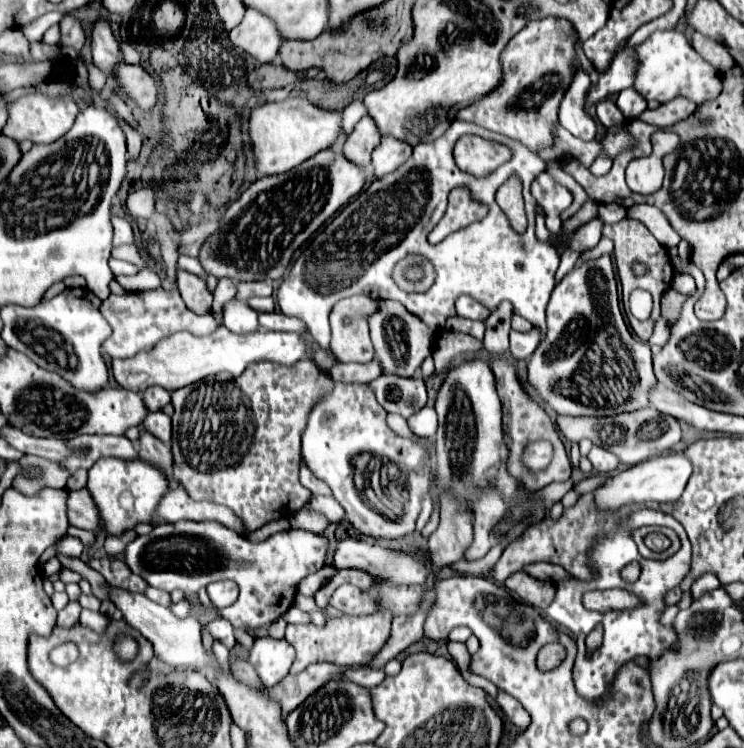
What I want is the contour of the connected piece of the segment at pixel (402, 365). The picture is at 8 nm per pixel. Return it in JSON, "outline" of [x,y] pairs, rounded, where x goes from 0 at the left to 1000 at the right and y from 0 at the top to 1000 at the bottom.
{"outline":[[[509,402],[509,413],[496,424],[496,440],[504,475],[512,483],[517,499],[552,504],[569,480],[582,472],[582,443],[558,421],[552,421],[536,402]]]}

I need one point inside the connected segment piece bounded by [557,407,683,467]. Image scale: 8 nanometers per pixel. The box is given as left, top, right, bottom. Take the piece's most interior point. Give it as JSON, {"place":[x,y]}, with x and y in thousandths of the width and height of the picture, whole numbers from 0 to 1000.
{"place":[852,584]}

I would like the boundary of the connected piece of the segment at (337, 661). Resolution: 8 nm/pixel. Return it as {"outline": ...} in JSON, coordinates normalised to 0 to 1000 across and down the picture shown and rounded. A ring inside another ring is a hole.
{"outline":[[[507,820],[507,822],[485,822],[485,825],[440,825],[434,838],[426,836],[386,836],[383,854],[397,865],[399,878],[391,889],[391,900],[407,897],[413,889],[421,886],[448,886],[448,889],[493,889],[520,860],[526,849],[526,820]]]}

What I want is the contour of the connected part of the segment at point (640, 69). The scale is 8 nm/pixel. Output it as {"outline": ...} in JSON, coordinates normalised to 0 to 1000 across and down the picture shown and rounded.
{"outline":[[[875,44],[870,49],[870,55],[853,60],[853,79],[856,79],[856,90],[853,90],[853,111],[851,119],[864,127],[870,135],[880,132],[886,138],[897,138],[907,130],[923,130],[931,138],[945,138],[953,132],[961,132],[969,124],[969,98],[964,98],[958,92],[956,84],[950,84],[923,55],[923,49],[918,44]]]}

